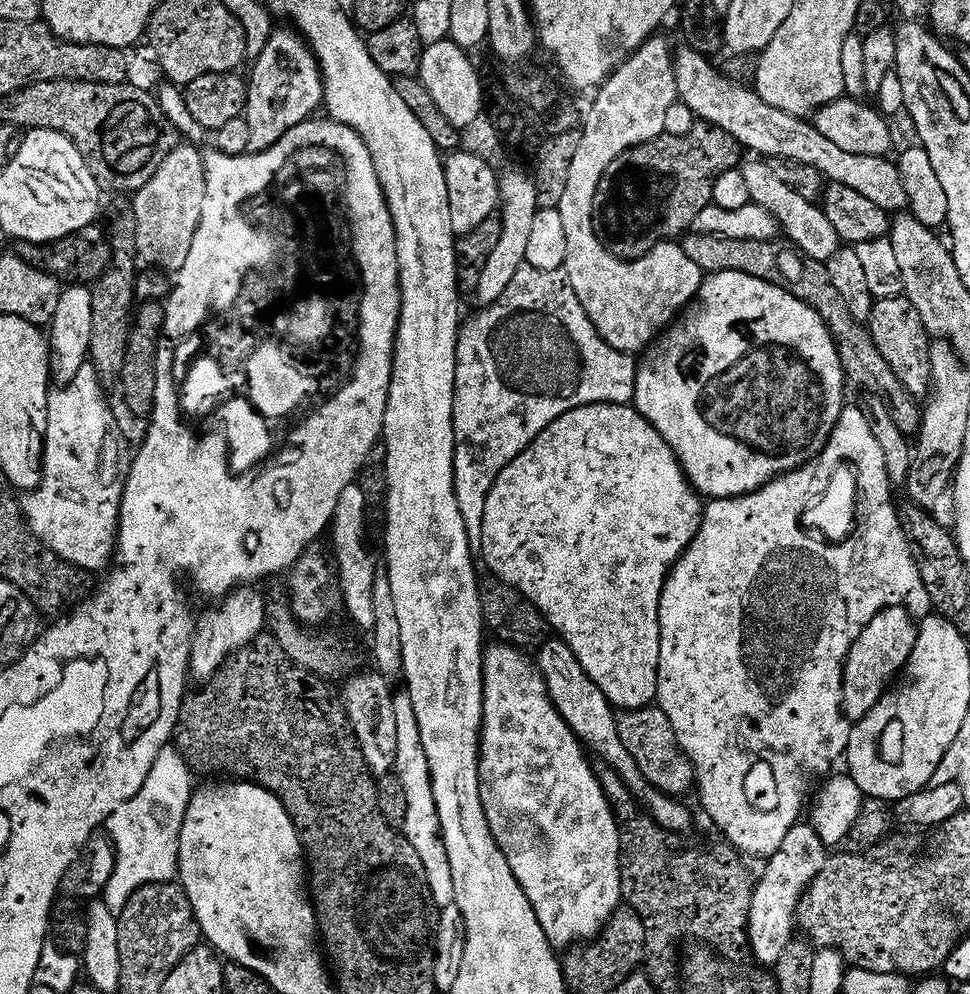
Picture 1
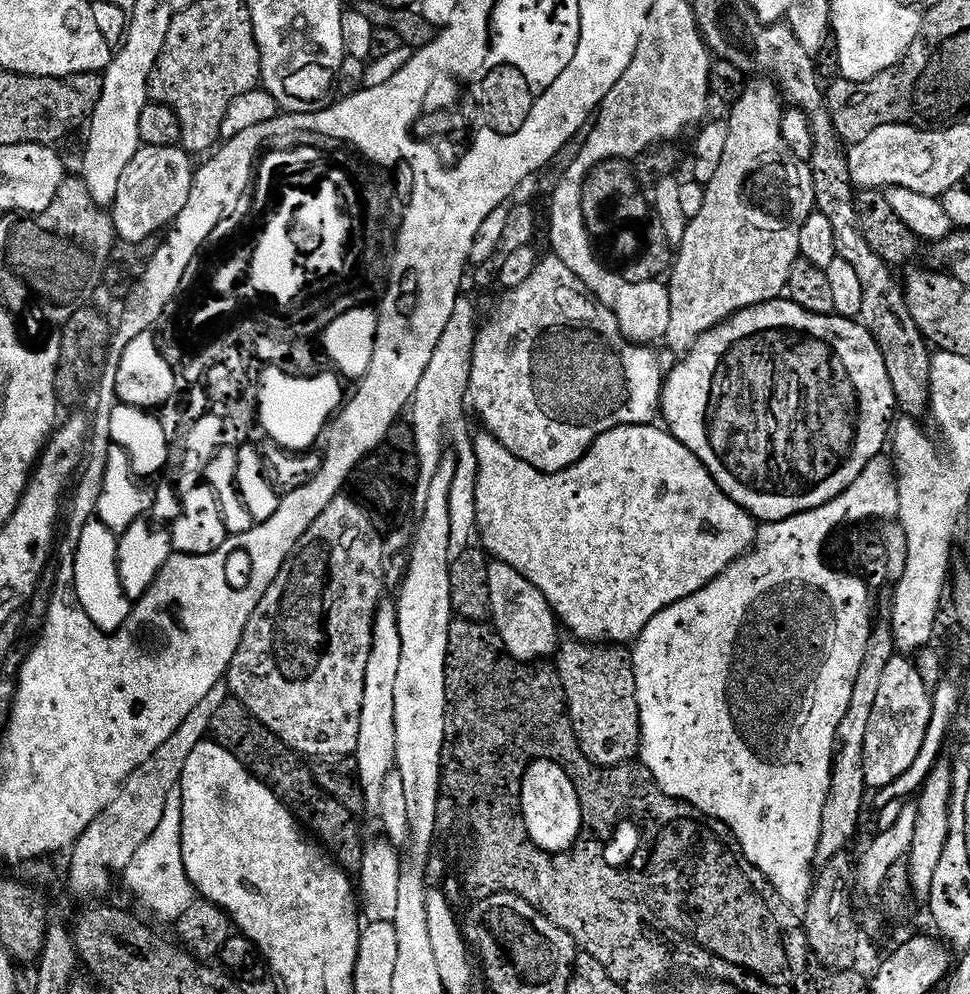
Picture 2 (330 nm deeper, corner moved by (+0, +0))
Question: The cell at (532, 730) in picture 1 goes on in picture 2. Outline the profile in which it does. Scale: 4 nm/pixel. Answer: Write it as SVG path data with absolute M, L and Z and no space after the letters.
M554 760L534 761L526 770L519 798L528 836L539 848L553 854L566 852L579 840L585 827L580 789L564 765Z

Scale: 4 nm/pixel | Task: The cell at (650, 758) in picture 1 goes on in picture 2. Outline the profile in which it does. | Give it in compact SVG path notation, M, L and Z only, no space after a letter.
M564 638L558 645L554 663L568 705L568 717L572 719L572 729L584 757L600 766L635 761L640 755L640 707L629 649L615 644L589 644L587 640Z

